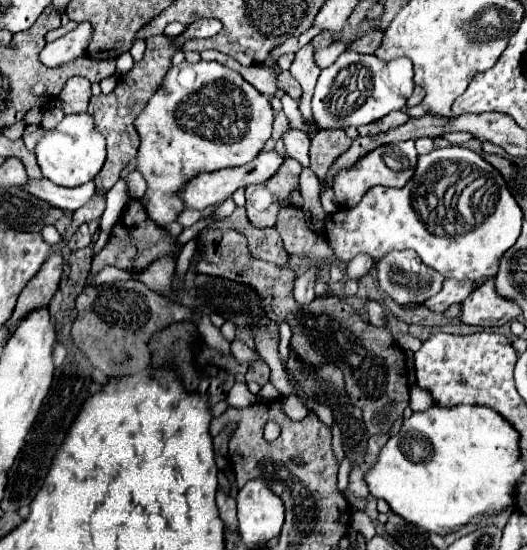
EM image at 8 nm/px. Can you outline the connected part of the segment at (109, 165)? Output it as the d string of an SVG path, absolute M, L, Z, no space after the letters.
M203 17L203 19L187 25L187 29L181 35L177 35L175 39L169 39L167 35L153 35L153 37L149 37L143 59L135 61L133 69L127 75L121 75L121 79L117 81L117 87L109 95L91 97L87 113L93 117L95 129L107 139L107 161L105 161L103 169L97 173L97 177L93 179L93 183L99 187L99 193L109 191L121 179L123 167L137 155L139 133L135 129L135 119L145 109L147 101L153 97L153 93L159 89L163 77L171 69L171 57L173 57L173 53L179 51L185 45L185 41L189 41L189 39L213 37L219 31L221 31L221 21L217 21L217 19L205 19Z

